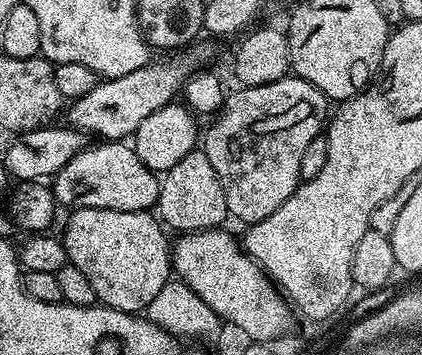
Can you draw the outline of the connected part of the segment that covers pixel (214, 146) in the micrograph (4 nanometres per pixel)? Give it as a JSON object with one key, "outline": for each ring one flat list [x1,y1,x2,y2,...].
{"outline":[[295,75,266,83,262,87,240,87,237,90,237,93,227,94,222,108,215,114,216,122,209,127,205,137,203,134,202,148,214,171,218,171,229,214,243,223,255,223,278,211,278,207,282,207,282,203,286,203,286,199,290,199,290,195,302,184,302,154,314,138,321,136,330,117,330,102,322,91,318,91,318,87]]}

